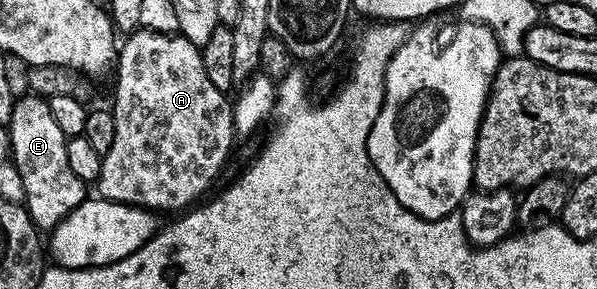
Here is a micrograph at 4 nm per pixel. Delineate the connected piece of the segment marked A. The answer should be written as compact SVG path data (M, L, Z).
M140 28L127 37L128 40L119 45L118 59L114 64L114 77L116 76L116 101L110 104L110 111L114 118L114 146L102 157L102 170L98 187L99 195L106 200L113 200L116 203L132 204L134 207L151 209L153 213L176 212L195 205L201 199L200 195L211 186L220 172L220 167L228 160L228 151L232 148L232 136L234 137L234 108L228 104L228 96L206 78L206 66L202 66L200 49L195 48L185 36L171 32L152 32L148 28Z

